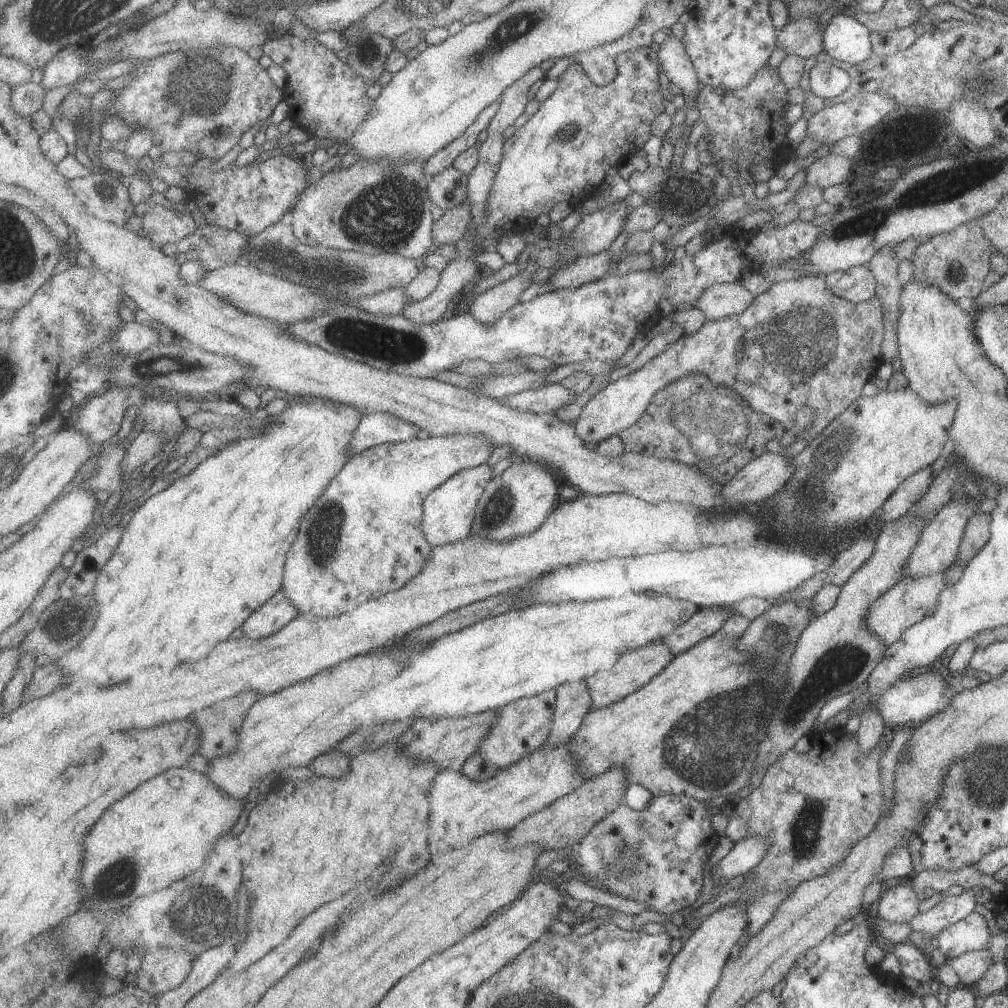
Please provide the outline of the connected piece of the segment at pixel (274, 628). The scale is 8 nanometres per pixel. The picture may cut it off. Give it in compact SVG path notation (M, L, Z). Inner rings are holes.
M282 590L268 604L259 608L242 627L245 637L254 640L268 638L280 632L300 616L297 608L285 597Z

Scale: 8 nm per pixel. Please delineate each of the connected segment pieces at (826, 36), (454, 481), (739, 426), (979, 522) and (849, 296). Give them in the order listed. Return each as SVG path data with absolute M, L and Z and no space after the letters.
M839 14L822 30L822 48L830 58L855 65L872 54L869 34L851 14Z
M484 463L473 469L459 472L440 488L431 492L431 495L424 501L422 530L434 550L465 541L472 534L477 506L488 485L492 483L491 478L493 479L493 468Z
M689 373L655 392L637 423L625 428L624 431L617 432L616 436L622 441L624 453L677 461L689 467L694 466L703 475L713 476L713 470L715 470L717 476L713 476L714 482L717 485L723 485L733 478L747 462L765 452L767 442L779 441L784 432L785 428L780 423L752 410L737 392L724 385L712 384L704 375Z
M977 513L967 520L961 544L957 548L957 562L969 562L989 540L989 521L991 516L987 513Z
M867 266L829 273L824 276L824 285L834 296L851 303L867 301L875 296L874 279Z

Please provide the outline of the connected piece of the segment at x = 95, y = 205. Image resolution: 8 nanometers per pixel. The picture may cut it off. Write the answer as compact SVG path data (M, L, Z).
M93 172L87 177L68 180L68 186L88 212L101 221L110 221L123 227L135 214L129 192L120 176Z

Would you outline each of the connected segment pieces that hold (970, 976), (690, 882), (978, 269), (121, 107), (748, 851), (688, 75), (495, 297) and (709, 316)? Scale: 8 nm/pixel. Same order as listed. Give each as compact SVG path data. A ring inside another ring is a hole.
M987 949L965 952L957 957L947 960L947 964L959 977L959 985L967 988L979 981L987 971L987 968L994 962L996 954Z
M683 794L653 797L640 811L624 806L615 808L600 823L593 826L589 834L577 843L577 850L570 854L570 861L576 866L576 878L581 880L579 875L593 878L599 884L606 884L609 889L607 892L641 902L647 910L653 910L656 914L683 912L685 922L693 914L691 904L701 894L703 870L718 839L709 821L712 813L708 802L699 802Z
M969 220L949 232L941 232L921 241L909 258L913 265L911 280L917 283L935 284L951 300L969 298L972 300L981 292L983 278L989 274L989 256L994 251L987 242L979 225L979 220Z
M227 44L219 47L208 47L207 49L193 49L191 52L182 52L174 51L168 53L167 55L159 56L158 58L147 60L141 65L136 67L132 65L132 73L136 76L132 80L129 86L123 88L119 91L115 90L116 97L107 105L106 107L106 118L107 117L117 117L126 125L124 128L121 127L121 130L130 132L135 131L148 131L152 138L154 139L154 144L165 152L175 152L182 154L182 152L196 153L200 158L209 158L213 161L218 161L222 159L229 150L235 148L239 144L239 140L243 138L243 134L253 128L255 124L267 120L273 116L273 110L279 106L279 102L287 99L287 94L285 93L284 88L277 88L277 84L271 80L269 72L259 64L259 60L250 56L245 49L238 48L235 45Z
M757 836L744 838L736 842L729 852L715 864L711 876L720 876L729 880L743 875L765 856L767 848L769 844L763 838L757 838Z
M673 35L659 36L659 50L656 51L658 66L669 80L669 84L681 90L685 105L693 106L698 94L694 67L685 53L684 45Z
M527 261L520 274L482 293L467 310L480 322L490 324L496 322L506 311L520 303L519 298L525 288L535 283L532 276L539 266L533 261Z
M736 281L709 286L693 307L703 312L705 320L713 321L744 312L752 301L751 294Z

